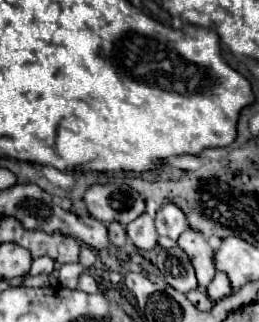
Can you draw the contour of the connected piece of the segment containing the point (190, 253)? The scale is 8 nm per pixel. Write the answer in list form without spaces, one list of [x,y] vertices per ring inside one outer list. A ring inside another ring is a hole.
[[[187,229],[179,239],[177,245],[187,253],[187,257],[193,263],[197,281],[199,281],[199,289],[205,289],[209,285],[209,281],[215,275],[215,267],[213,267],[213,249],[209,247],[209,243],[205,241],[205,237],[193,229]]]

